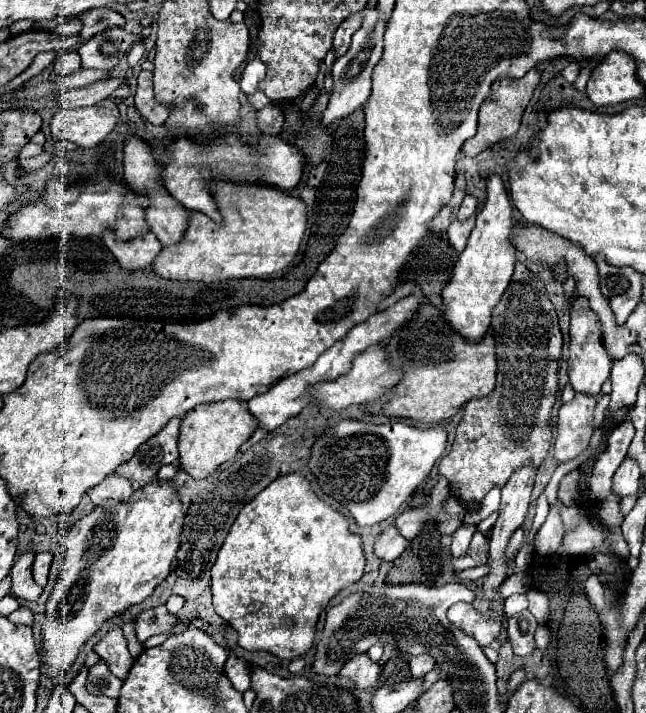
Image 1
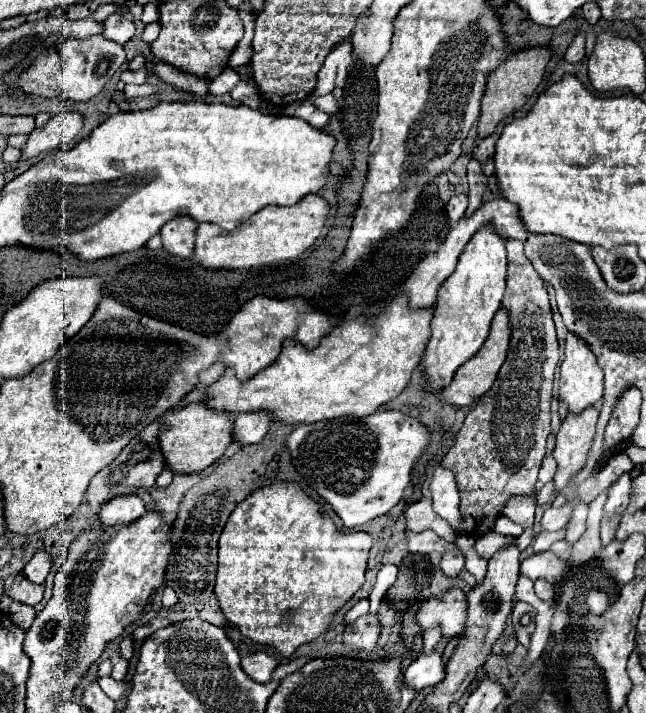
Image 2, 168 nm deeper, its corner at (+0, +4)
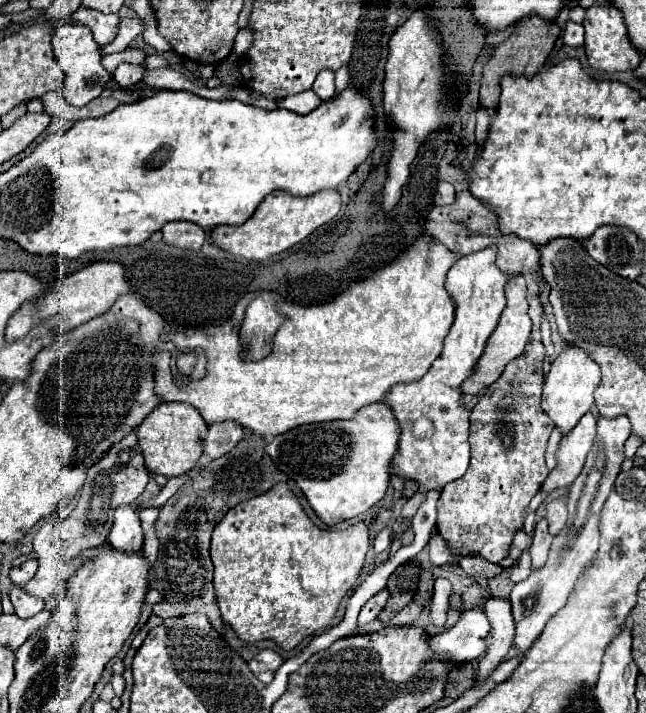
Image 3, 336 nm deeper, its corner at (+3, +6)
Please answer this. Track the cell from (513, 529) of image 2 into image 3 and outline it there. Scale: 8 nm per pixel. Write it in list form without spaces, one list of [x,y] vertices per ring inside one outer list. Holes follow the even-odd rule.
[[[588,412],[574,426],[572,434],[562,436],[558,452],[556,452],[558,466],[548,474],[548,478],[542,486],[542,492],[538,492],[531,500],[526,511],[527,514],[534,512],[539,507],[550,490],[570,486],[576,480],[576,476],[580,474],[580,470],[584,466],[586,454],[590,452],[590,448],[594,444],[594,436],[596,436],[596,418]]]

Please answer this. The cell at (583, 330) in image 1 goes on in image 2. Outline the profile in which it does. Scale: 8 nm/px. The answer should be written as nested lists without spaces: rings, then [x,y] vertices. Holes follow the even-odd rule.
[[[573,332],[567,334],[565,358],[559,368],[559,398],[565,400],[565,404],[569,406],[571,412],[581,412],[587,406],[591,406],[603,398],[603,370],[599,368],[597,358],[591,352],[589,344]]]

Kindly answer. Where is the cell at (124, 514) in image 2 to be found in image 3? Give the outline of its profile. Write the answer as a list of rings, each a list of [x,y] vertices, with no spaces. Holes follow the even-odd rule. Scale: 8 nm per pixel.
[[[120,506],[114,514],[114,524],[110,530],[110,546],[114,550],[132,554],[138,552],[144,544],[144,532],[140,526],[136,506]]]

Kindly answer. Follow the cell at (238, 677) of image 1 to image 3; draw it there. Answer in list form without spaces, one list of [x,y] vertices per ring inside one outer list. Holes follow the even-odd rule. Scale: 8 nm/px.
[[[262,650],[258,656],[254,656],[250,662],[248,662],[248,666],[250,666],[250,670],[252,670],[252,674],[258,678],[258,680],[262,680],[264,684],[268,684],[268,682],[272,682],[272,678],[274,678],[274,674],[276,674],[276,670],[282,666],[282,656],[278,656],[274,650]]]

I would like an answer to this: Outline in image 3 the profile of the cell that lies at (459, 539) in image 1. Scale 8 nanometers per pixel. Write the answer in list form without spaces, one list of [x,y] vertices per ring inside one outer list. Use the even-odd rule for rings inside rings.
[[[494,246],[462,256],[450,268],[446,290],[456,302],[456,320],[444,338],[442,354],[420,380],[396,384],[384,396],[384,402],[390,406],[400,426],[398,452],[392,458],[392,472],[396,476],[418,480],[424,488],[442,488],[448,482],[464,476],[468,470],[470,410],[466,410],[462,404],[460,386],[474,372],[474,366],[484,352],[486,340],[494,332],[506,306],[504,284],[506,274],[496,266]]]

